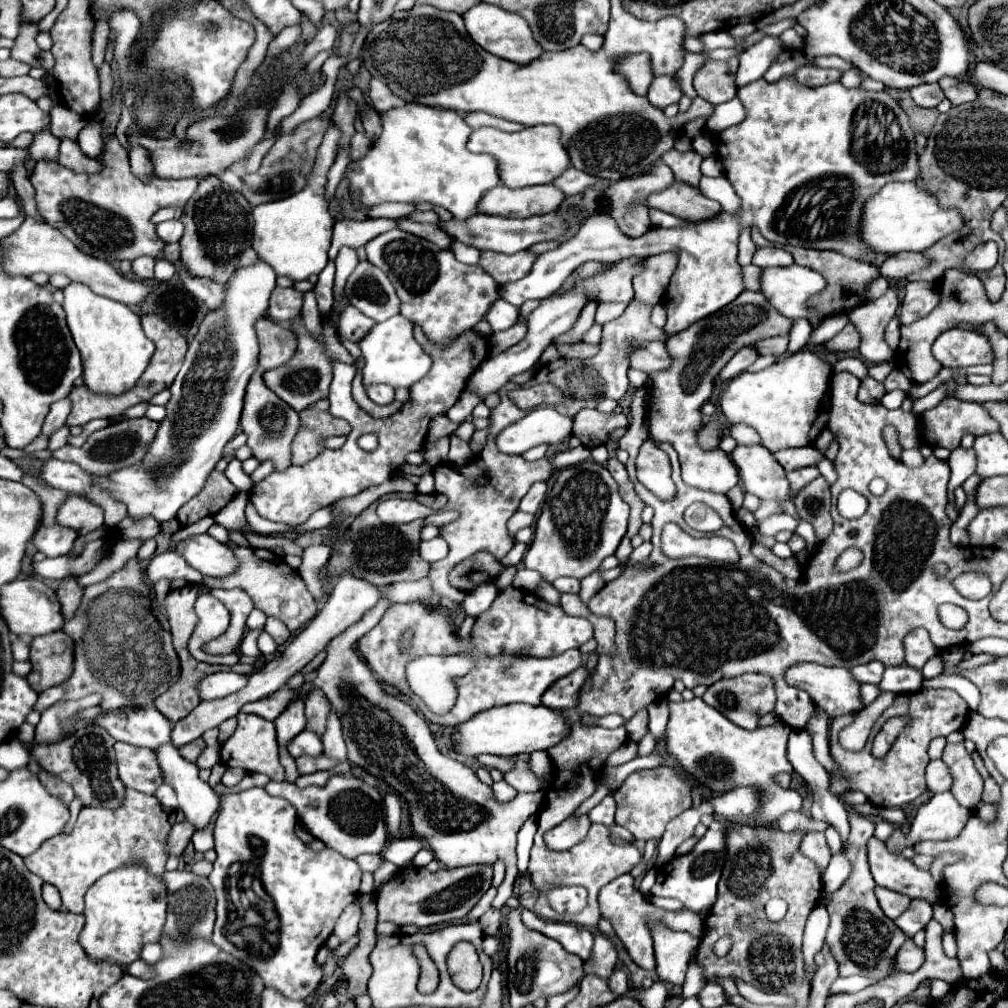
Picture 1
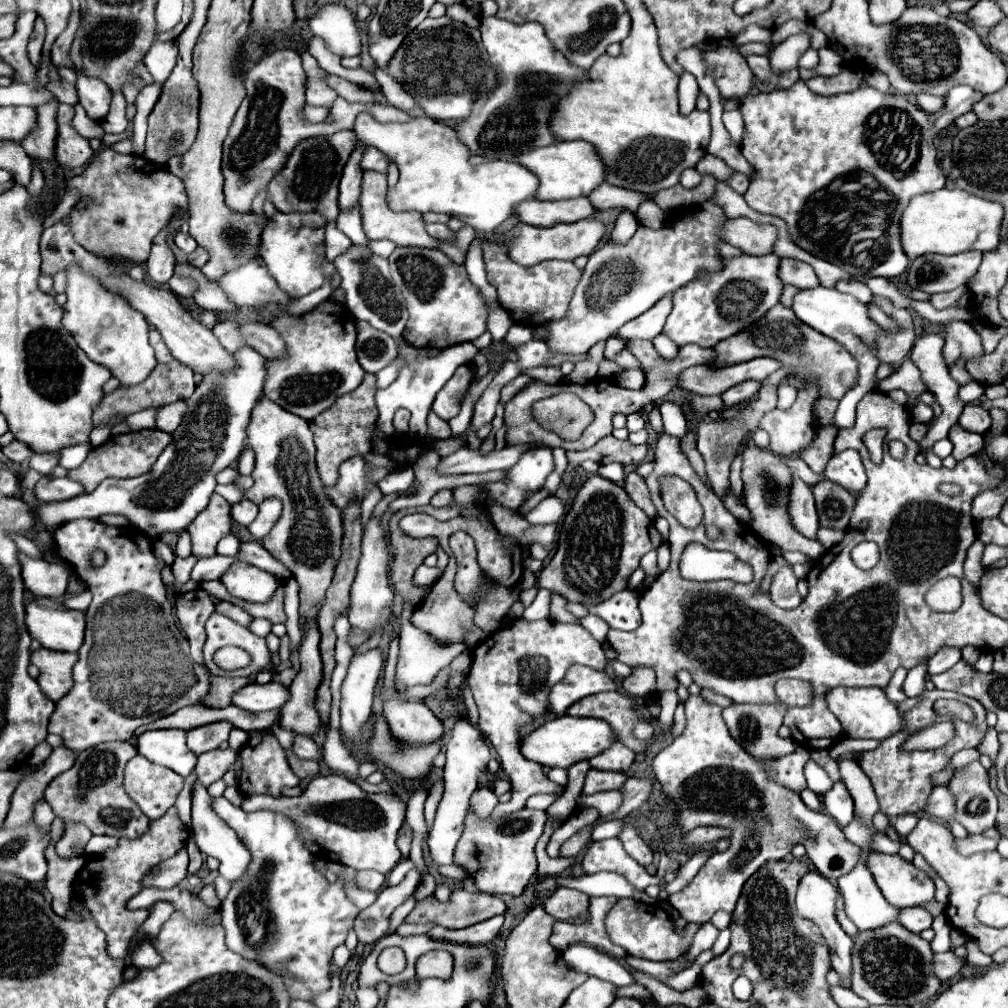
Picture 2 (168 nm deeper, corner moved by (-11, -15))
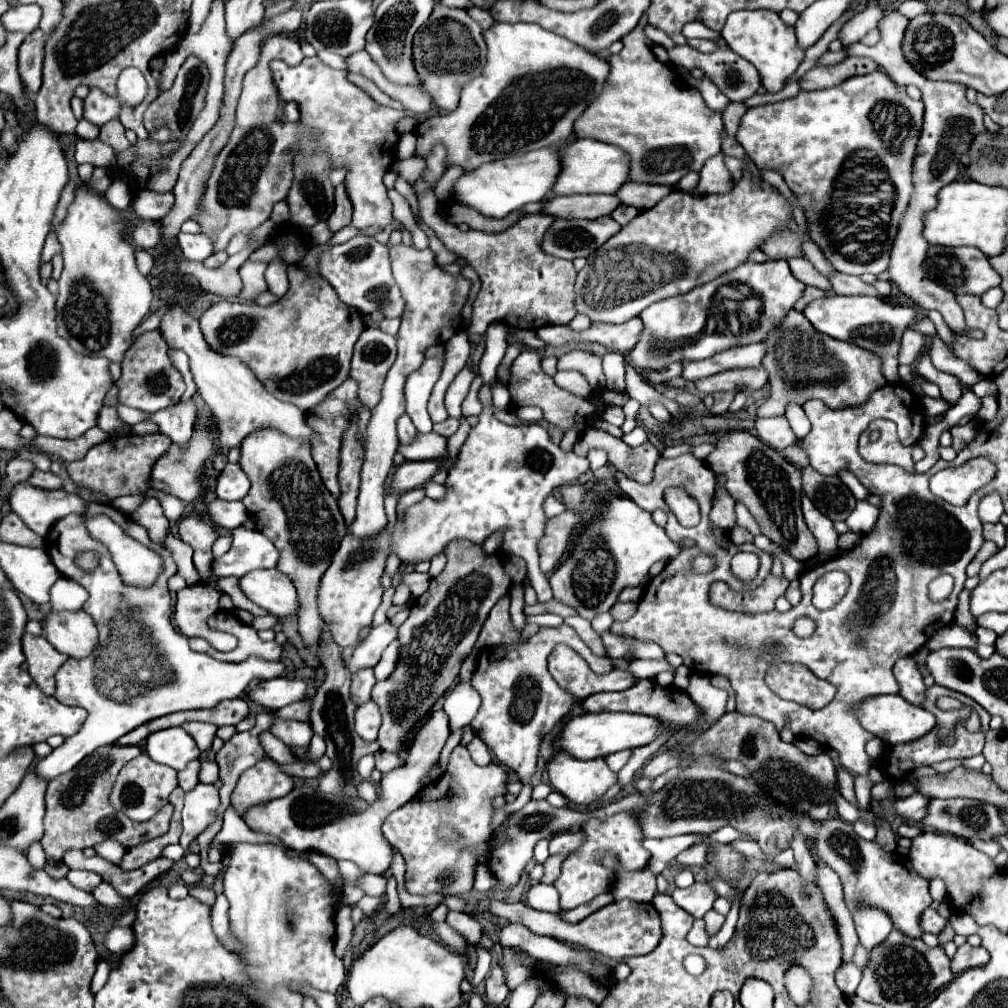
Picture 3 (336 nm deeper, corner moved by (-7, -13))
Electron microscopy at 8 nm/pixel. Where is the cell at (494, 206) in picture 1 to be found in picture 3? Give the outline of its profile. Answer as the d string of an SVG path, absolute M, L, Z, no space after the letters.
M556 196L542 202L542 212L554 218L600 218L608 216L618 204L616 196Z

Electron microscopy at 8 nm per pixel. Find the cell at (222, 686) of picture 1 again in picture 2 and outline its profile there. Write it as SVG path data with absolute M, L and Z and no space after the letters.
M278 682L268 684L246 684L232 698L232 704L248 710L248 712L266 712L278 710L288 702L288 688Z

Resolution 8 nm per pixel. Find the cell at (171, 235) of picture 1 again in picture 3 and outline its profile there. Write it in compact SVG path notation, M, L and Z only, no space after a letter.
M178 234L178 246L188 260L206 260L212 254L212 242L202 234Z

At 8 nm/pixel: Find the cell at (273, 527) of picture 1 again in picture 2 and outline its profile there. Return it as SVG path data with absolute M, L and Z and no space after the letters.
M242 498L238 504L232 504L232 520L242 524L242 526L248 526L258 514L258 506L246 498Z

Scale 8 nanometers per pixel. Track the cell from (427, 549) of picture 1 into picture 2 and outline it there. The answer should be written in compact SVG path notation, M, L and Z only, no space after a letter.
M422 564L422 566L416 570L416 574L414 574L414 584L416 584L416 586L432 586L440 576L442 576L442 570L438 570L438 568L428 568L428 566Z

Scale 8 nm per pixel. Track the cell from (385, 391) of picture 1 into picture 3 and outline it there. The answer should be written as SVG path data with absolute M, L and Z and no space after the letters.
M402 414L398 418L398 436L400 436L400 444L404 442L410 442L416 434L416 428L412 426L412 420L408 418L408 414Z

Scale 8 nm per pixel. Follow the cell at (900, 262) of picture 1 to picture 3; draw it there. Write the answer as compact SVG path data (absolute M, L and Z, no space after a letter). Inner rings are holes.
M930 246L926 260L924 260L924 270L928 278L936 276L936 282L944 288L954 290L956 294L982 294L992 286L1000 284L998 272L988 264L988 256L984 256L976 248L948 248L948 246ZM934 258L936 258L936 272L934 272Z

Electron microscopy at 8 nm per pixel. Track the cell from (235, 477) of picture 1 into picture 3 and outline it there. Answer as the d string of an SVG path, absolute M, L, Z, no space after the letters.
M226 464L216 484L216 496L220 500L242 500L248 494L250 480L238 464Z

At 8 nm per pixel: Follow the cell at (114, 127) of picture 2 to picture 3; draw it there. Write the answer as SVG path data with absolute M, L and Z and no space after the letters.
M110 120L110 122L106 122L106 124L100 128L100 136L98 136L98 138L100 138L102 142L110 144L110 146L116 150L116 154L118 154L120 150L124 150L124 148L130 146L130 142L128 142L126 136L124 136L124 126L122 126L120 120Z

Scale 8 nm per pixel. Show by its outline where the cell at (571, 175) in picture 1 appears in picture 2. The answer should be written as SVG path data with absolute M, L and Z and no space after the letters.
M604 182L602 186L598 186L590 196L590 202L596 204L598 210L608 210L608 208L626 208L630 212L636 212L636 208L648 200L648 196L644 196L642 192L632 192L620 186L612 186L608 182Z

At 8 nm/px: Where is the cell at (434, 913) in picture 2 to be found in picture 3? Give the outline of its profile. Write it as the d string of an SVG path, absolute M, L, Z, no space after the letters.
M492 898L488 902L488 912L492 916L504 918L508 922L522 922L534 934L552 936L556 940L564 940L564 942L588 948L592 952L598 952L598 954L604 954L604 956L616 958L616 960L622 960L626 956L644 956L644 954L650 954L660 944L660 940L662 940L660 916L658 916L656 908L650 902L646 902L646 904L638 904L638 902L632 902L632 900L612 902L612 904L604 906L604 908L600 908L598 912L590 914L588 918L584 918L578 924L568 924L558 914L530 910L524 902L508 904L508 902L500 902L496 898Z

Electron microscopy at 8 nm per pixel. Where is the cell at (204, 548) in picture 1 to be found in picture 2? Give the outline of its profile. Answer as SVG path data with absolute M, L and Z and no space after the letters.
M236 562L224 576L222 576L224 586L228 592L236 598L250 600L250 602L266 602L270 596L278 590L280 580L272 576L270 572L264 572L256 566Z

